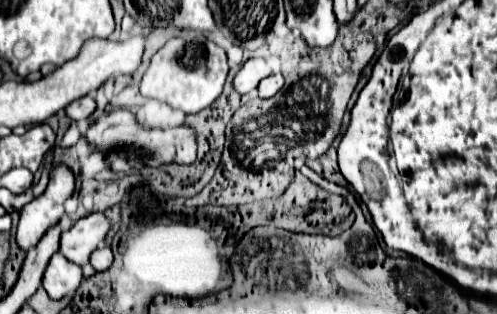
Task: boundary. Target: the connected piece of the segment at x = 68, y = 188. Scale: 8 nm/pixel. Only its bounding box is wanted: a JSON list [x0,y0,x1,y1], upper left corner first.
[16,163,76,251]

